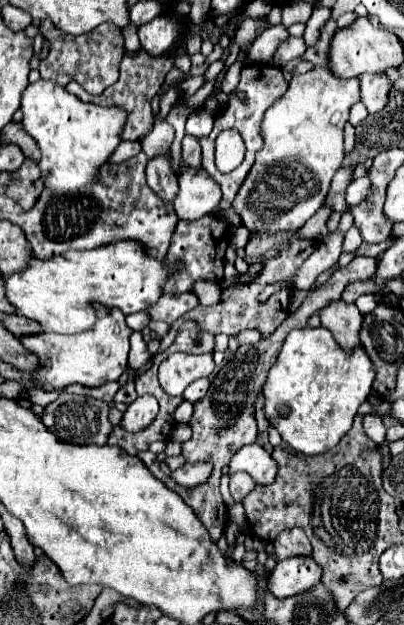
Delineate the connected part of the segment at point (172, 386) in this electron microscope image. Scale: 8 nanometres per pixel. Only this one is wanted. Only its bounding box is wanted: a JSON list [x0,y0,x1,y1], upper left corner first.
[158,354,214,396]

